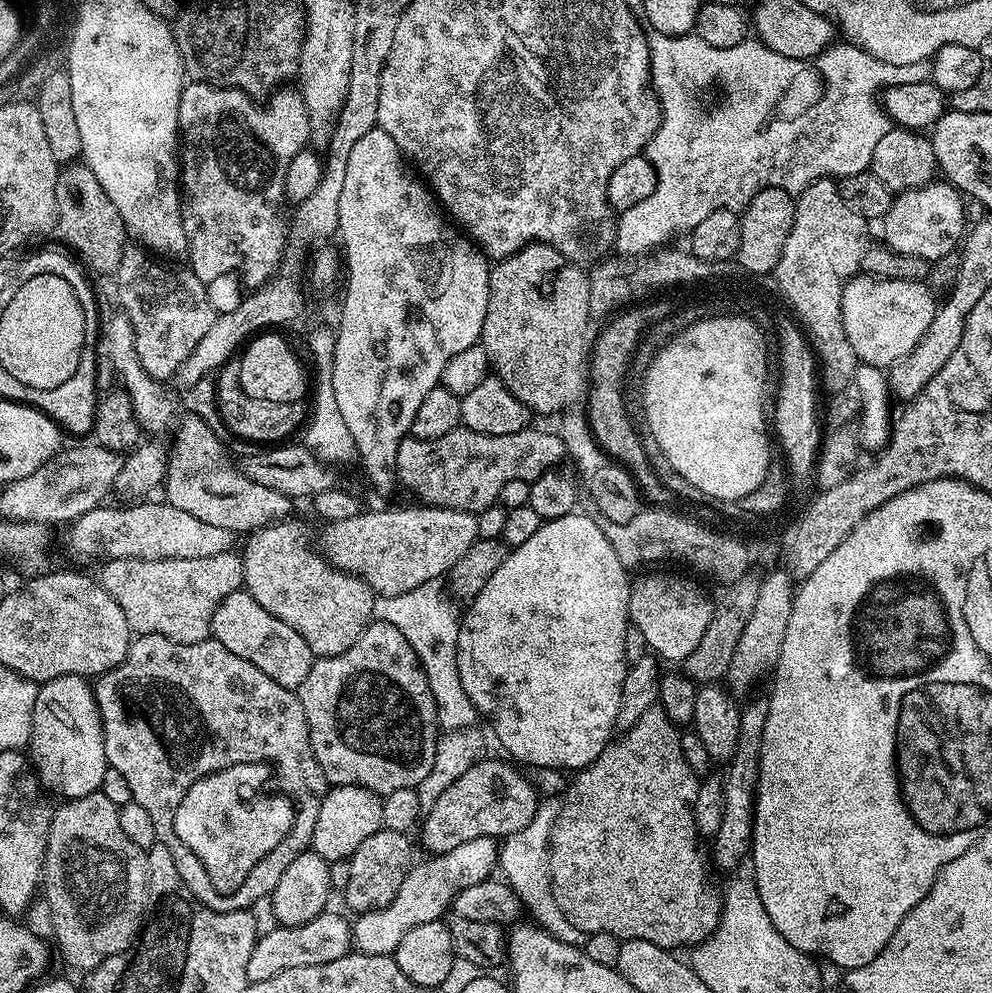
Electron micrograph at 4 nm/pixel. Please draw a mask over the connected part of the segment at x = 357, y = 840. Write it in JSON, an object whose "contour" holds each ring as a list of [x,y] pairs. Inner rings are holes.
{"contour":[[[338,784],[329,787],[322,798],[322,806],[318,806],[318,822],[314,822],[314,834],[310,845],[311,851],[319,854],[326,861],[347,860],[370,838],[370,834],[380,831],[382,827],[382,799],[376,793],[366,790],[362,786],[346,786]]]}

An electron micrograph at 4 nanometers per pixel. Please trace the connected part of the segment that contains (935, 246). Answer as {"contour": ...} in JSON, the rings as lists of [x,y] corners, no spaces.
{"contour":[[[947,182],[924,184],[921,188],[899,193],[882,221],[883,243],[898,254],[910,254],[929,262],[950,255],[955,248],[957,251],[966,232],[963,200],[961,192]]]}

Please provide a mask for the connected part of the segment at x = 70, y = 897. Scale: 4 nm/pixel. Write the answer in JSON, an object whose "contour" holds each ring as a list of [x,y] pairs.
{"contour":[[[91,792],[61,805],[50,822],[42,900],[44,896],[52,915],[52,936],[61,958],[87,974],[137,939],[150,904],[148,858],[145,849],[126,838],[118,822],[118,805],[106,794]]]}

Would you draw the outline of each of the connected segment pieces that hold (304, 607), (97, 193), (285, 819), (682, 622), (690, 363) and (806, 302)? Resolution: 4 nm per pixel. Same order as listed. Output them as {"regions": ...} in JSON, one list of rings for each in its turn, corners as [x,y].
{"regions":[[[[292,519],[277,520],[269,527],[257,528],[245,539],[248,541],[242,551],[243,587],[254,598],[254,602],[262,606],[262,610],[270,610],[270,614],[274,614],[274,618],[282,618],[286,626],[294,626],[294,630],[306,638],[306,646],[310,646],[313,657],[337,656],[350,650],[350,646],[358,642],[362,630],[366,630],[366,626],[372,623],[377,597],[372,587],[360,577],[336,568],[315,547],[308,548],[308,532],[303,522]]],[[[73,162],[65,164],[56,174],[56,226],[55,231],[60,232],[60,236],[69,244],[67,247],[78,257],[80,264],[89,273],[97,272],[100,276],[111,277],[118,270],[118,262],[122,262],[122,254],[130,237],[124,228],[122,214],[110,202],[110,194],[102,190],[102,182],[94,178],[94,170],[90,170],[83,162]]],[[[249,760],[216,769],[186,792],[175,811],[175,833],[202,862],[219,893],[237,892],[247,883],[250,870],[278,846],[293,825],[292,801],[283,793],[263,791],[271,778],[271,767],[263,761]]],[[[652,574],[636,577],[629,585],[629,623],[640,630],[648,648],[661,659],[684,661],[701,642],[712,617],[713,601],[668,576]]],[[[716,322],[713,325],[699,325],[696,329],[689,328],[678,337],[674,337],[657,352],[651,363],[647,365],[648,374],[643,377],[643,396],[646,422],[650,424],[650,430],[656,437],[658,446],[662,446],[662,454],[670,458],[670,466],[690,482],[703,494],[711,496],[716,502],[721,500],[743,501],[746,494],[758,490],[768,473],[768,467],[774,463],[772,456],[772,444],[768,441],[770,436],[770,420],[764,417],[764,389],[768,384],[762,372],[765,370],[765,356],[763,354],[760,339],[754,338],[754,329],[743,322]]],[[[832,178],[815,180],[810,187],[805,188],[795,197],[795,202],[794,226],[790,226],[790,238],[786,238],[786,246],[782,246],[782,254],[776,263],[774,280],[778,285],[779,295],[784,295],[792,303],[793,310],[798,314],[796,316],[799,323],[808,321],[803,331],[810,337],[815,355],[826,362],[822,375],[823,387],[825,384],[832,394],[843,393],[853,383],[858,361],[854,354],[854,346],[850,346],[850,338],[846,338],[842,320],[842,294],[848,281],[861,271],[860,263],[870,243],[868,237],[870,224],[862,218],[862,214],[854,214],[854,210],[850,210],[850,206],[842,202],[840,185]]]]}

